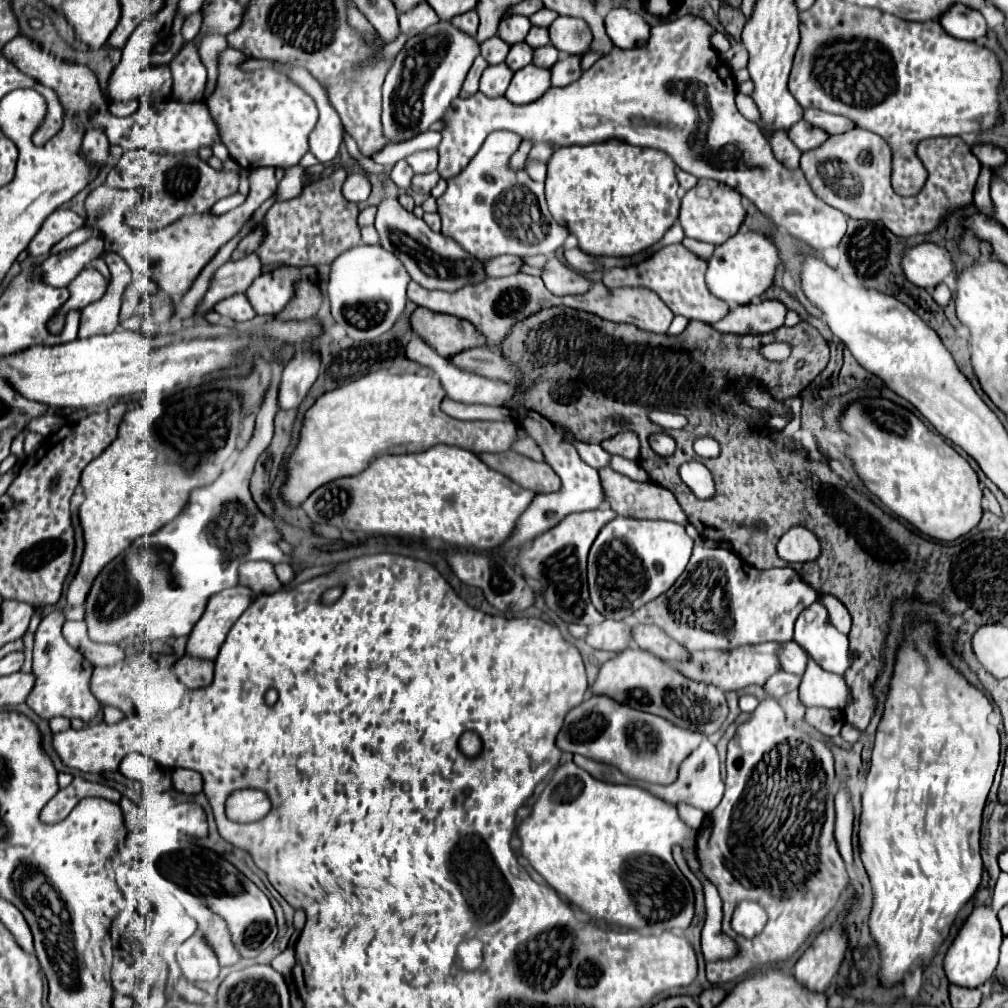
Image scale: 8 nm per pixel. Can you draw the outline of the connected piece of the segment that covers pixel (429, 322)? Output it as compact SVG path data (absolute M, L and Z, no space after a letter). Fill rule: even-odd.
M418 307L412 313L410 327L442 357L450 357L468 347L480 347L486 343L486 337L476 331L470 321L458 319L454 315L440 315L424 307Z

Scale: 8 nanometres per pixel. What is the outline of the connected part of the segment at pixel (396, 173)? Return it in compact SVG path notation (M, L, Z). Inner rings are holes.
M398 161L394 167L392 167L392 173L390 173L390 177L392 177L392 181L398 185L398 187L402 187L402 189L408 189L410 187L410 179L412 179L412 169L410 169L410 165L406 163L406 161Z

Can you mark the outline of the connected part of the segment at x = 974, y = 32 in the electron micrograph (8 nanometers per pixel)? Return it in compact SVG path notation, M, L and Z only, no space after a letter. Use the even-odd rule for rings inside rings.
M954 5L948 13L940 17L940 23L946 29L946 33L964 41L976 41L988 33L984 15L964 5Z

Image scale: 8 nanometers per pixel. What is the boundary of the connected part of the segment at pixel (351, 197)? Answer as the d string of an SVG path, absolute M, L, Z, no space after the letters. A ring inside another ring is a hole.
M366 173L348 175L342 191L344 191L346 200L354 203L362 203L368 199L368 195L372 191L372 183L370 183L370 179L368 179Z

